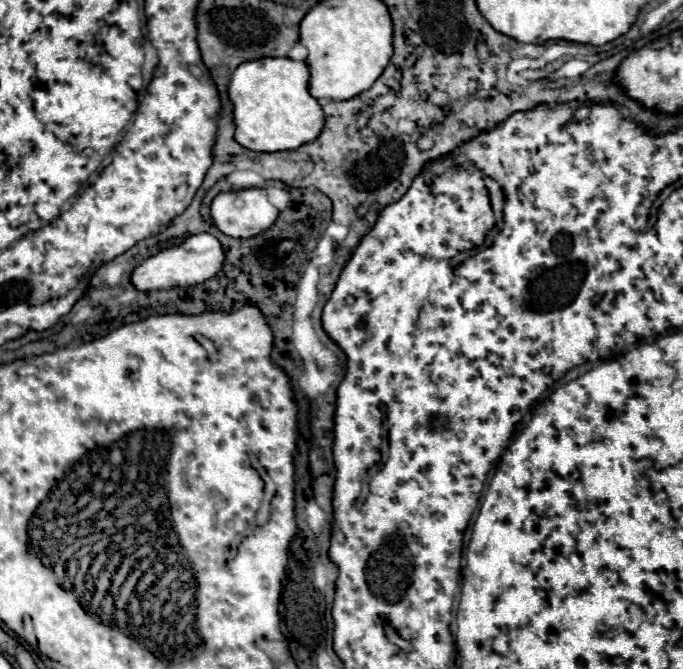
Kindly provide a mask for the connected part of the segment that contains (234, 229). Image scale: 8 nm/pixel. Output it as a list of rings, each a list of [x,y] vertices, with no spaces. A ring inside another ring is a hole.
[[[244,188],[220,192],[210,214],[216,228],[232,238],[252,238],[268,230],[278,218],[278,208],[270,204],[264,188]]]

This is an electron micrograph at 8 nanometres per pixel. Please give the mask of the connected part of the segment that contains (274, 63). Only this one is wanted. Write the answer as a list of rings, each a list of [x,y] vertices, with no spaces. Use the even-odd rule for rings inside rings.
[[[260,58],[242,62],[230,76],[228,98],[234,112],[234,140],[256,152],[294,150],[322,132],[322,108],[306,92],[308,68],[290,58]]]

